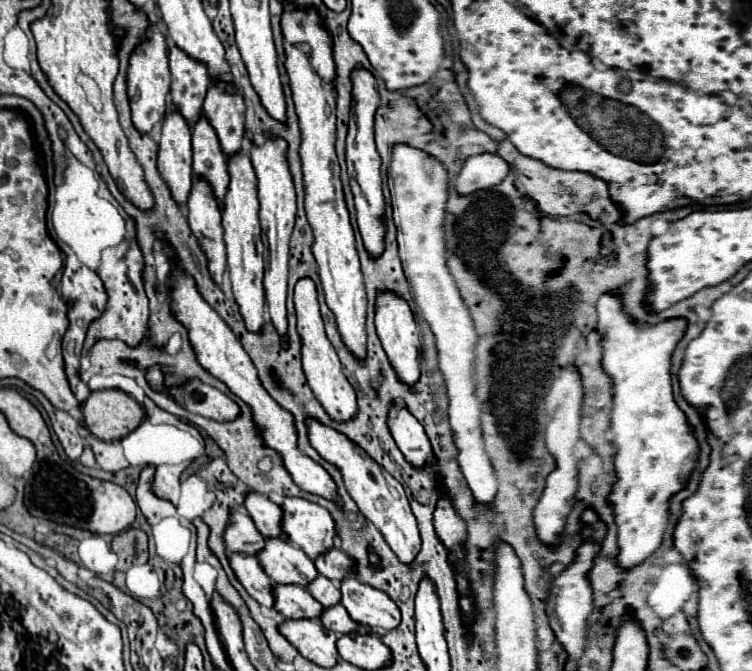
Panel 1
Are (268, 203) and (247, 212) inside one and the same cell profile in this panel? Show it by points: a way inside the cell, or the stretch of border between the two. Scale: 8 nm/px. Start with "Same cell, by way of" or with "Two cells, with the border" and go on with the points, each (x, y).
Two cells, with the border (248, 152), (257, 177), (257, 198), (259, 199), (259, 222), (261, 225), (262, 241), (264, 244), (264, 290)

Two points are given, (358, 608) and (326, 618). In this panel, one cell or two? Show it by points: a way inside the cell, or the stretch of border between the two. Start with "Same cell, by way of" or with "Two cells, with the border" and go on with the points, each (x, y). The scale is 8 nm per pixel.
Two cells, with the border (340, 603), (349, 613), (351, 620), (366, 627), (369, 632)

